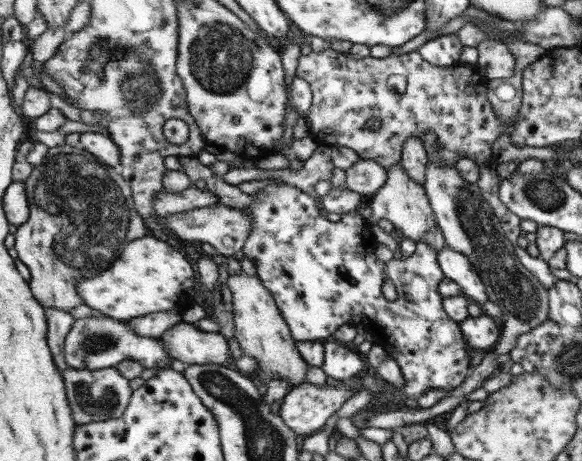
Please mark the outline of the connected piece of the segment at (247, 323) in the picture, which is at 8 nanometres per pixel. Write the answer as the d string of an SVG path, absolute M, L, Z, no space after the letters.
M242 271L228 277L229 289L233 294L235 317L235 339L238 341L243 355L252 357L258 364L252 377L261 386L264 393L268 390L270 380L286 380L291 387L306 384L310 365L302 357L288 322L278 308L274 295L262 284L261 279L250 277Z

